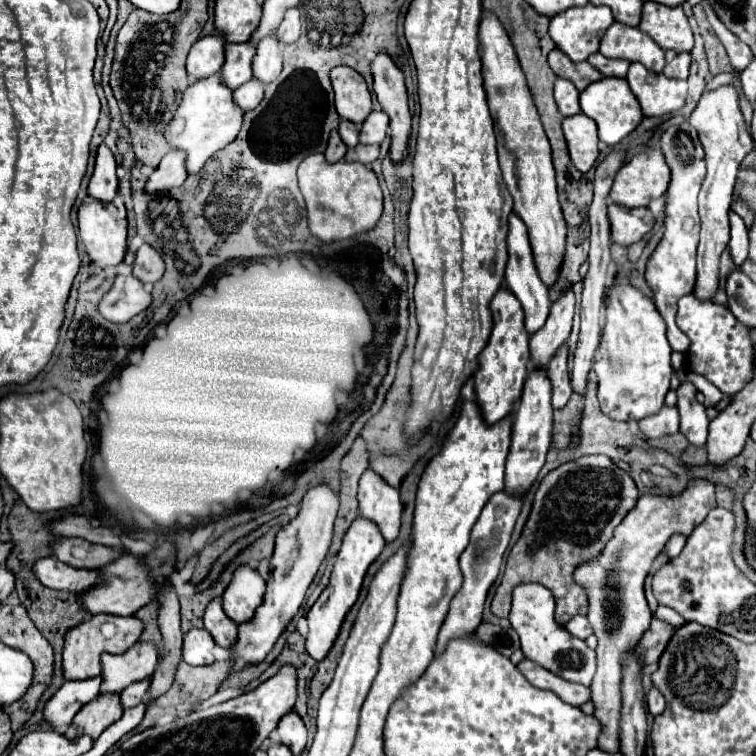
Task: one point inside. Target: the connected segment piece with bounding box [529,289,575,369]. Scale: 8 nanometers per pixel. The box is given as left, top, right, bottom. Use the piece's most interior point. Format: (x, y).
(545, 343)

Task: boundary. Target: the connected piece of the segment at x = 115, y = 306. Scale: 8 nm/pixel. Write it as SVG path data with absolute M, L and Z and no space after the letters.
M117 275L113 289L103 297L99 311L113 323L127 323L151 305L149 289L133 275Z

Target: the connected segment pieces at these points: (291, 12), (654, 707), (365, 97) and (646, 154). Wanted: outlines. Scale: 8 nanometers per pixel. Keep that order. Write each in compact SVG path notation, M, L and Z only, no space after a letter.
M291 7L285 11L285 17L277 29L277 37L281 39L283 45L297 41L301 35L301 19L299 19L299 9Z
M651 687L651 691L647 693L647 703L649 703L649 713L653 717L665 709L665 697L661 695L661 691L657 687Z
M339 65L329 73L335 91L335 109L343 119L361 125L373 111L365 79L351 67Z
M649 147L621 167L609 197L613 203L625 207L647 207L649 201L667 191L669 179L671 173L663 153L659 147Z

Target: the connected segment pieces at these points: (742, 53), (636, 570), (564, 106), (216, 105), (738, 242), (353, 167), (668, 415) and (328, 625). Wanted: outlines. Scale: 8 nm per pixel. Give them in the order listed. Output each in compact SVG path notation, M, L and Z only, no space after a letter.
M705 5L705 13L707 13L707 19L709 19L711 27L715 29L717 37L719 37L721 43L727 47L727 55L729 55L729 59L731 59L733 69L741 73L741 71L745 69L745 65L749 65L749 61L753 59L751 49L749 49L747 45L743 45L741 39L737 39L737 37L719 21L719 17L715 15L715 11L713 11L709 5Z
M703 479L691 481L691 485L679 497L639 497L635 509L617 525L613 539L607 543L603 555L593 559L575 571L575 581L581 583L589 593L589 621L599 639L597 643L597 671L589 685L591 703L595 705L593 715L601 723L601 735L597 749L605 753L619 751L619 717L621 717L621 655L629 651L649 629L651 609L645 601L643 583L653 565L653 559L661 553L671 535L691 531L703 523L707 513L715 509L715 485Z
M557 79L555 81L555 101L557 101L559 111L565 117L581 113L581 109L579 109L579 91L567 79Z
M215 73L211 77L193 81L185 89L177 115L173 117L173 123L169 123L169 127L165 129L165 139L169 139L171 147L181 147L187 153L187 171L197 173L213 153L225 149L237 137L241 123L243 111L233 101L233 93L223 83L221 75Z
M731 211L729 213L731 219L731 241L729 241L729 253L731 259L737 267L741 267L747 259L747 251L749 251L749 237L747 237L747 227L743 223L743 219Z
M311 153L299 165L299 187L307 203L309 231L325 243L373 229L383 211L383 193L377 175L363 163L327 163L323 153Z
M663 407L659 413L641 419L639 421L639 429L649 439L677 433L679 431L679 413L677 413L677 407Z
M355 519L353 525L349 527L345 539L343 539L343 547L337 553L337 561L331 573L331 581L329 587L321 593L321 597L317 599L317 603L311 607L311 611L307 613L307 621L309 621L309 637L307 637L307 653L315 659L315 661L323 661L327 657L327 653L331 651L335 639L339 637L341 625L345 621L345 615L349 613L349 609L355 605L361 585L363 585L363 577L369 569L369 565L381 555L385 547L385 539L383 535L377 531L377 527L373 527L373 523L369 523L367 519Z

